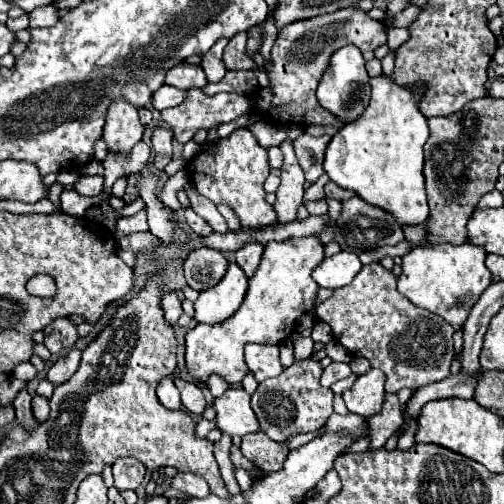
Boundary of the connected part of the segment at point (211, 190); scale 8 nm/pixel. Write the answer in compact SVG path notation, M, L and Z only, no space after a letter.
M240 128L240 130L234 130L228 138L220 138L214 148L212 146L204 146L192 160L186 162L186 174L190 176L190 184L202 194L206 196L210 202L214 204L226 204L230 206L242 220L242 226L248 226L248 228L254 228L254 226L268 226L276 220L276 212L274 208L266 202L266 192L262 188L266 176L270 174L270 164L268 164L268 156L266 156L266 150L256 142L254 134L248 130L248 128Z

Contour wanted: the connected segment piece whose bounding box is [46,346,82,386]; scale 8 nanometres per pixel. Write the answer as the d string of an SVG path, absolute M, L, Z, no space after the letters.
M76 346L70 348L70 352L68 352L64 358L60 358L60 360L56 360L56 362L52 364L52 368L48 370L46 378L48 378L50 382L54 382L56 386L62 384L62 382L66 382L66 380L78 370L80 356L82 356L82 350L78 350Z

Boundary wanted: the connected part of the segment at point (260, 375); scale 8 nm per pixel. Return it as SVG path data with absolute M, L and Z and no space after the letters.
M246 344L246 364L258 382L274 378L284 370L284 366L280 364L278 346Z

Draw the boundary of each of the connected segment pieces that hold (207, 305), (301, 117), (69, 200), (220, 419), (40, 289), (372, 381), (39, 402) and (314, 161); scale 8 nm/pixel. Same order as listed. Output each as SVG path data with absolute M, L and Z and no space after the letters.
M230 262L226 276L220 280L220 284L200 292L200 298L194 304L196 308L194 320L206 324L226 320L242 304L246 290L248 290L248 278L244 270L236 262Z
M350 6L350 8L342 8L334 14L322 14L322 16L314 16L314 18L306 18L306 20L298 20L294 24L288 24L286 28L280 30L278 34L278 40L276 44L272 46L272 52L270 52L270 60L264 62L264 70L266 70L266 76L270 80L270 88L262 88L258 86L254 92L252 92L252 100L254 100L254 110L276 122L276 124L282 124L282 126L300 126L300 128L308 128L312 124L316 126L334 126L336 130L340 130L342 126L342 120L330 116L330 112L326 112L320 104L318 104L318 98L316 98L316 86L324 74L324 70L328 68L328 60L332 56L332 52L336 48L342 48L346 44L354 44L358 48L364 50L374 50L376 46L384 44L386 42L386 28L382 22L378 20L372 20L366 16L366 12L358 10L356 6Z
M64 190L62 192L62 212L82 218L86 214L86 210L93 204L100 204L102 198L104 198L102 193L98 196L87 197L78 194L76 190Z
M228 388L220 398L214 400L216 410L216 426L228 436L248 436L250 432L258 432L258 420L250 408L250 394L244 388Z
M38 274L28 280L26 290L34 296L40 296L40 298L52 298L52 296L56 296L56 282L52 276Z
M370 368L366 374L358 376L356 384L342 394L350 412L370 418L380 412L384 402L384 372Z
M34 396L32 398L32 412L34 412L34 416L36 416L36 420L38 422L44 422L46 418L48 418L48 404L50 404L50 400L48 398L44 398L44 396Z
M306 132L302 136L298 136L296 140L292 140L294 152L298 156L298 162L306 174L308 182L316 182L324 174L322 162L324 162L324 150L326 150L328 142L330 142L328 134L316 138Z

